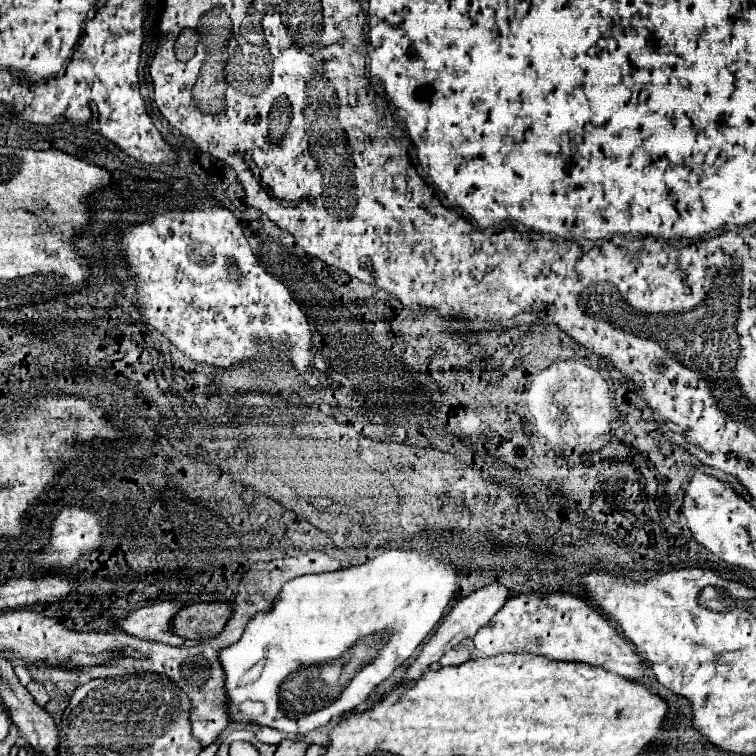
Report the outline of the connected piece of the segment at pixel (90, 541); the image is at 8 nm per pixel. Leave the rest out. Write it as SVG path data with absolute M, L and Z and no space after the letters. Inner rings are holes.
M65 506L51 524L51 538L49 538L51 546L47 546L41 554L33 554L33 562L39 566L71 566L77 560L97 552L101 542L103 542L103 526L99 524L99 516L85 508Z

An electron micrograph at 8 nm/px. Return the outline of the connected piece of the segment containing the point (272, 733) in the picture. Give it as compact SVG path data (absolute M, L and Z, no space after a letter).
M267 726L260 727L256 732L256 737L259 741L267 744L278 744L284 739L289 739L292 741L302 739L302 737L297 734L281 732L280 730L269 728Z

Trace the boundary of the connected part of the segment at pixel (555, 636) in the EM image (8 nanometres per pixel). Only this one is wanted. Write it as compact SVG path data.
M531 592L523 596L513 596L489 620L489 624L473 636L473 644L477 654L483 658L497 656L503 652L527 652L551 660L601 666L629 680L637 680L645 672L641 658L633 652L631 644L625 642L625 638L607 618L603 618L597 610L587 606L581 598L563 592Z

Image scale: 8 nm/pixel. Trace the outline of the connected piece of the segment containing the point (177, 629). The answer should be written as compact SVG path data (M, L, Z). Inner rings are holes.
M203 602L181 608L175 618L171 618L171 626L173 632L185 640L207 640L223 632L229 616L229 602Z

